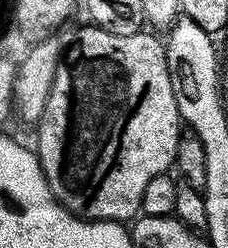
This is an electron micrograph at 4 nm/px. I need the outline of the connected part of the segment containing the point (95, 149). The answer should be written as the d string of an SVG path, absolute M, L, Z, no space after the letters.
M84 24L75 38L75 43L72 46L70 43L64 49L63 57L59 60L59 67L53 76L53 88L49 92L49 100L45 104L45 112L37 123L37 129L39 129L37 153L51 194L58 200L60 206L64 206L76 218L86 218L92 222L130 223L141 211L141 200L145 196L145 187L148 186L149 180L153 180L153 176L168 173L172 169L181 133L181 119L176 97L173 94L173 80L169 80L167 47L162 37L150 33L116 36L114 32L105 32L96 26Z

